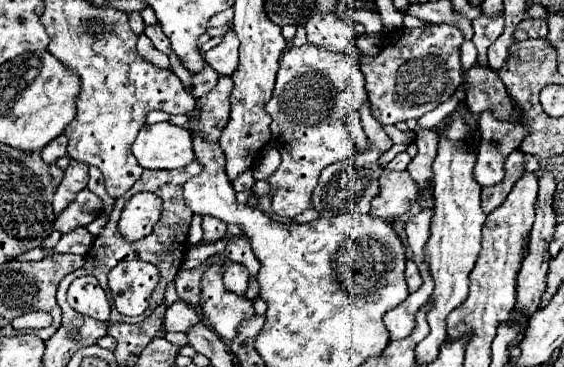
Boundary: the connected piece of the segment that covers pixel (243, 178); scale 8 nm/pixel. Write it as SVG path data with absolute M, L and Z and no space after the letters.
M248 169L248 171L244 171L244 173L240 173L234 181L232 181L232 187L234 187L234 191L244 191L244 189L252 189L252 185L254 185L254 177L252 177L252 169Z

